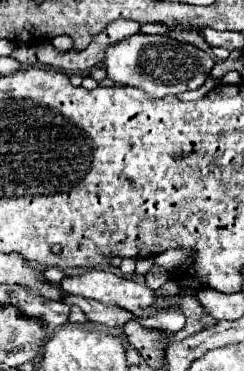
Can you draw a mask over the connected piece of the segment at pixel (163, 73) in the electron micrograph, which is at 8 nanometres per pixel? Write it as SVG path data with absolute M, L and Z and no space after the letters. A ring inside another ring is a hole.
M141 33L131 35L129 39L117 45L111 45L105 57L105 69L109 79L113 79L119 85L145 89L145 93L149 93L151 97L177 95L189 89L199 89L207 81L213 65L215 65L213 59L193 45L173 41L167 35L141 35Z

